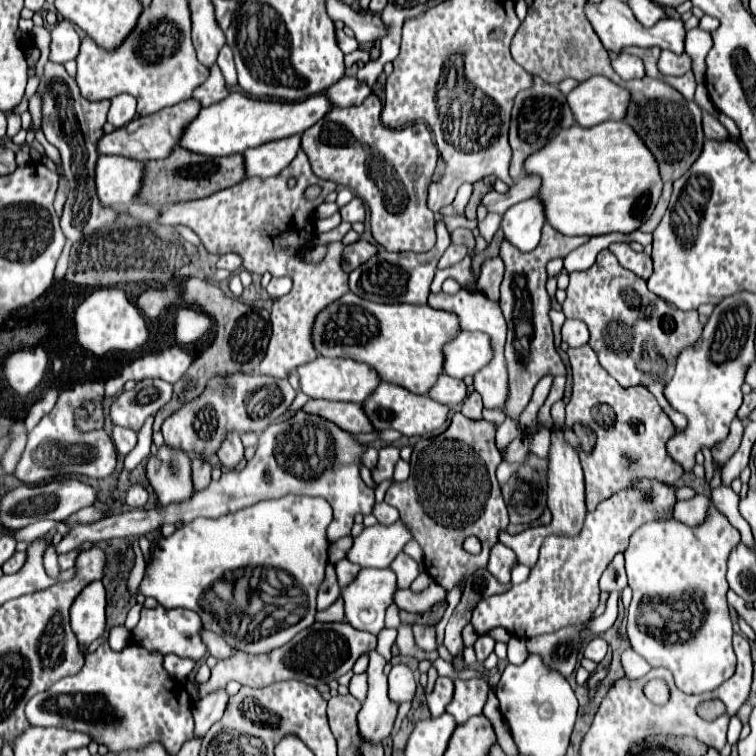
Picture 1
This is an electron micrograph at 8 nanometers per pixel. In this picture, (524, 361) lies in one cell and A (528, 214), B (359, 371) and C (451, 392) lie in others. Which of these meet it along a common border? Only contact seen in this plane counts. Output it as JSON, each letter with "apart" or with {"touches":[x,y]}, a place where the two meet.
{"A":{"touches":[529,250]},"B":"apart","C":"apart"}

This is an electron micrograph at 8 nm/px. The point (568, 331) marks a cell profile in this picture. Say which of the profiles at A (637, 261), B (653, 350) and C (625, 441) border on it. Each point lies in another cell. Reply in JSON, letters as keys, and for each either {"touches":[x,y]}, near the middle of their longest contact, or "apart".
{"A":"apart","B":{"touches":[586,326]},"C":{"touches":[579,346]}}

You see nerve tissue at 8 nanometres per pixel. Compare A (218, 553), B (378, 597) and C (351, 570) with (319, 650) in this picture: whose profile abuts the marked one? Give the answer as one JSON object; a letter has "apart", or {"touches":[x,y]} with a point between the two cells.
{"A":{"touches":[274,648]},"B":{"touches":[359,628]},"C":"apart"}

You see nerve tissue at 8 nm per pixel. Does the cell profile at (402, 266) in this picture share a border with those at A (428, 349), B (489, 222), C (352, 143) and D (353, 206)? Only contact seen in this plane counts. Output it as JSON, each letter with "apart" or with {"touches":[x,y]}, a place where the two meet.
{"A":{"touches":[385,303]},"B":"apart","C":{"touches":[403,251]},"D":"apart"}

